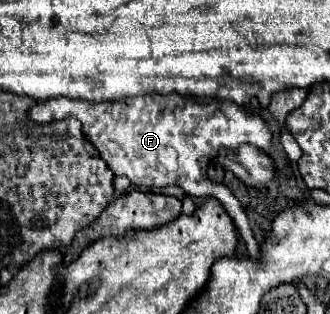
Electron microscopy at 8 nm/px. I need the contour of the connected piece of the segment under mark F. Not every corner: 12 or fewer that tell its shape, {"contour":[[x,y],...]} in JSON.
{"contour":[[179,94],[29,108],[77,118],[117,176],[217,198],[248,256],[259,244],[239,200],[209,180],[220,148],[269,152],[261,116]]}

